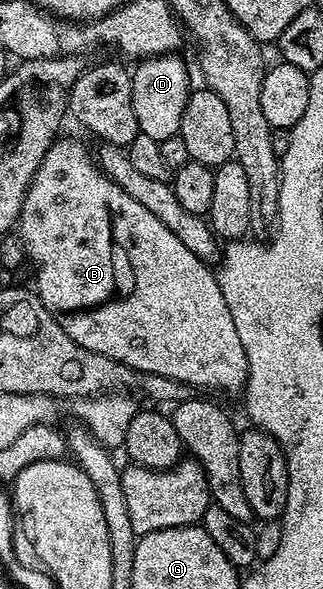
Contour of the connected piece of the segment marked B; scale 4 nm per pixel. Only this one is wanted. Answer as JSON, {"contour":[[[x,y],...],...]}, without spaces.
{"contour":[[[64,137],[54,139],[51,149],[43,157],[25,194],[19,220],[19,238],[25,244],[28,262],[30,264],[33,262],[37,266],[37,284],[35,284],[37,295],[43,301],[45,308],[59,321],[59,325],[63,325],[67,337],[83,345],[83,349],[103,353],[103,357],[111,357],[123,365],[134,367],[137,371],[187,382],[196,389],[206,387],[209,391],[240,392],[244,388],[245,381],[249,377],[247,353],[243,353],[243,341],[239,341],[235,321],[231,321],[231,309],[227,309],[227,301],[223,301],[223,293],[217,284],[214,268],[206,260],[195,257],[195,253],[191,253],[191,249],[187,249],[187,245],[183,245],[183,241],[179,241],[179,237],[175,237],[175,233],[171,233],[171,229],[167,229],[167,225],[163,225],[163,221],[159,221],[159,217],[155,217],[151,209],[139,205],[135,197],[131,197],[119,184],[111,181],[111,177],[107,177],[97,166],[91,151],[88,151],[79,140],[64,139]]]}

